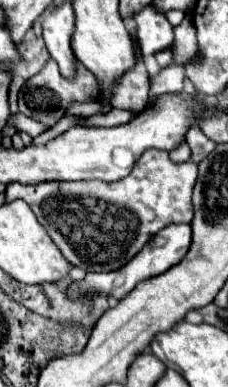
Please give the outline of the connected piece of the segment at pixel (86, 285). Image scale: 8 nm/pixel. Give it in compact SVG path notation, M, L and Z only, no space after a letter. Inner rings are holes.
M170 224L170 226L162 228L158 234L154 234L150 238L150 242L130 262L126 262L122 268L118 268L114 272L106 272L106 274L86 274L84 280L72 284L72 292L68 292L68 294L70 296L84 296L86 292L104 292L104 294L124 298L138 282L148 280L148 278L158 276L158 274L164 274L166 270L176 266L186 256L188 248L190 248L190 242L192 242L190 224Z

